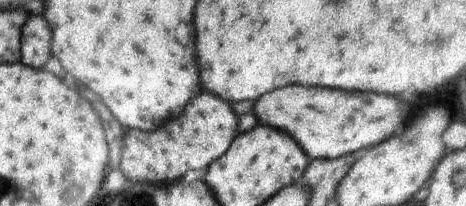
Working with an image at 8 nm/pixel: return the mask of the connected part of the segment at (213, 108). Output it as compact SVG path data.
M209 92L197 94L177 119L150 132L125 130L120 172L129 182L162 185L180 180L188 170L201 170L218 160L238 136L239 117L232 104Z

